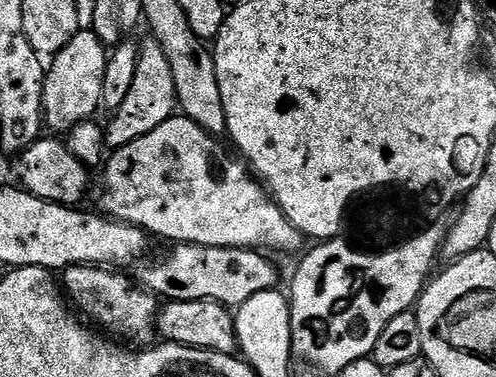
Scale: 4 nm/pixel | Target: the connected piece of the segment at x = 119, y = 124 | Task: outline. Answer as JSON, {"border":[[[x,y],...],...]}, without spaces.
{"border":[[[152,39],[140,42],[139,59],[135,71],[135,83],[131,83],[131,91],[127,99],[123,99],[123,107],[112,110],[109,125],[104,126],[105,144],[110,150],[127,147],[127,143],[135,143],[143,135],[155,131],[169,117],[174,116],[178,108],[175,79],[171,75],[171,63],[167,63],[167,55],[163,55],[163,47]]]}

